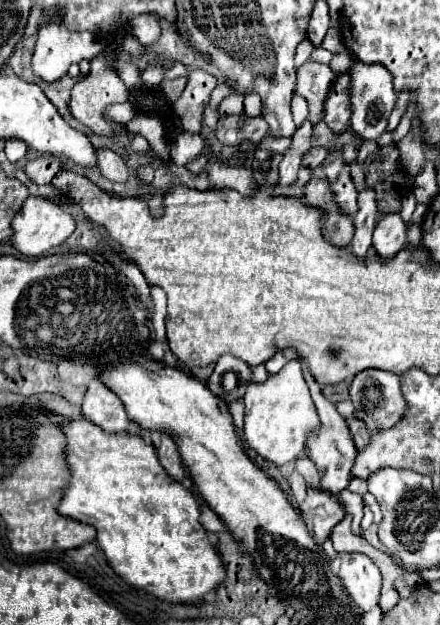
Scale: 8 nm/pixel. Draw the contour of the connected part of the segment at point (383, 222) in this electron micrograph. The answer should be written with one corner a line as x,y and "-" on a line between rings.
389,212
377,220
373,234
373,248
385,258
391,258
407,246
407,224
397,212

